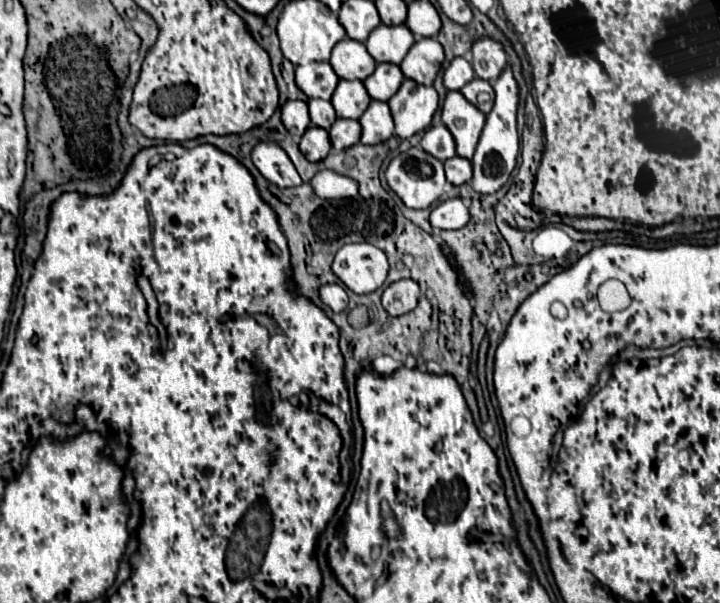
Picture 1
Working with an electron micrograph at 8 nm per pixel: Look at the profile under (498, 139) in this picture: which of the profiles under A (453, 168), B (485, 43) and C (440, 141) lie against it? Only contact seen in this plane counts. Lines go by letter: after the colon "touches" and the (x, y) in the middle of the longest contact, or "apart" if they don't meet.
A: touches (472, 171)
B: touches (499, 73)
C: apart

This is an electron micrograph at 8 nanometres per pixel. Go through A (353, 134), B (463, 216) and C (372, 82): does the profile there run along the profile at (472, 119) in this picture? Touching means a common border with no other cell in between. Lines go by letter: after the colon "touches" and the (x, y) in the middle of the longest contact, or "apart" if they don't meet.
A: apart
B: apart
C: apart

